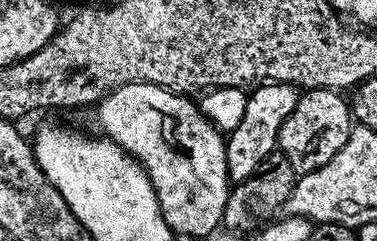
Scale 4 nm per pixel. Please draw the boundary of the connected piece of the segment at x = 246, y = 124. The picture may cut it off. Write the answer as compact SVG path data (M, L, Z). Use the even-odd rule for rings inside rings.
M264 82L254 87L247 94L245 113L241 115L241 124L226 135L227 144L227 176L232 183L240 182L250 176L261 164L265 156L276 153L281 124L297 108L300 91L287 82Z

